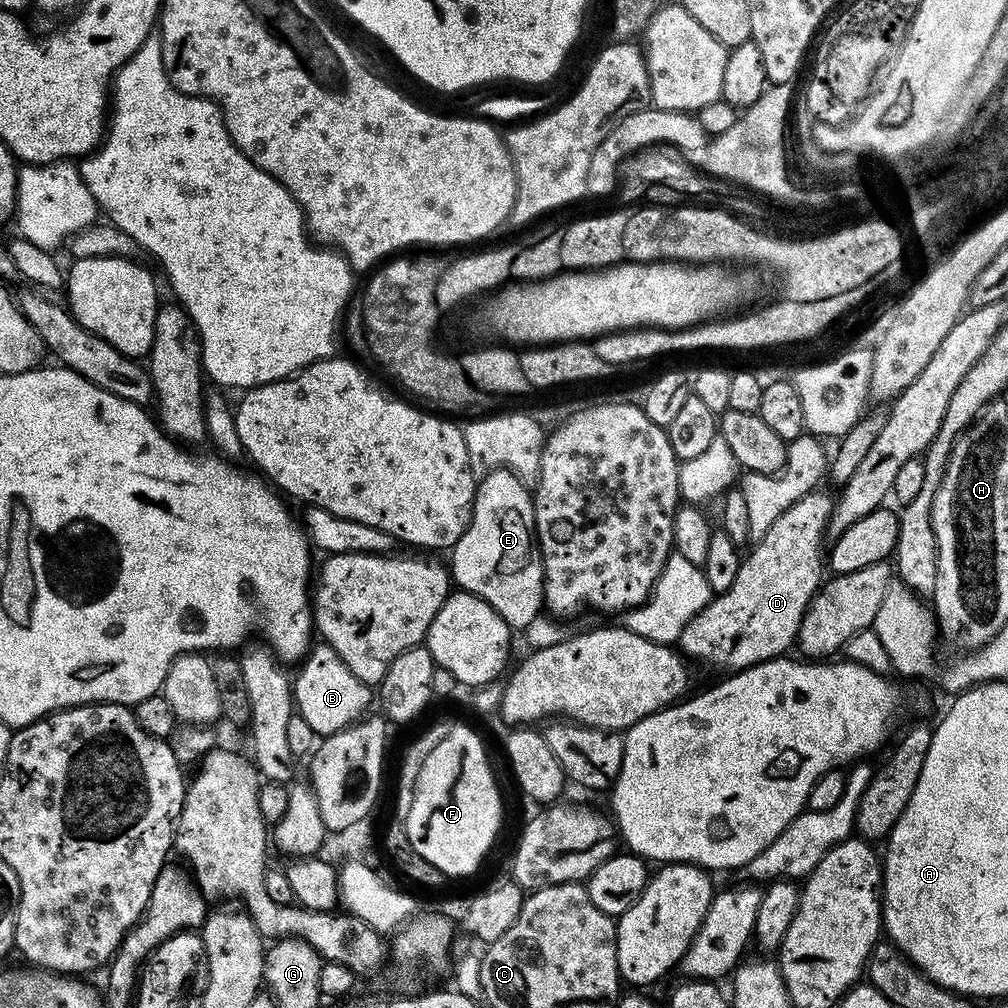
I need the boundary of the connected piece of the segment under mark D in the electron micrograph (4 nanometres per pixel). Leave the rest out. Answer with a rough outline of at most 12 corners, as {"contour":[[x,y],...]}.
{"contour":[[806,493],[684,627],[733,673],[796,644],[834,500]]}

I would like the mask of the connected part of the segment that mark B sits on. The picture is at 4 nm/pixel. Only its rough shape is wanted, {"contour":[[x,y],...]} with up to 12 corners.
{"contour":[[317,643],[294,704],[317,737],[357,723],[373,689]]}

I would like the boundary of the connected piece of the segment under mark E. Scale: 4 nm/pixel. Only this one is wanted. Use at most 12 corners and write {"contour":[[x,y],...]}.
{"contour":[[479,477],[450,549],[457,589],[514,630],[543,609],[533,493]]}

